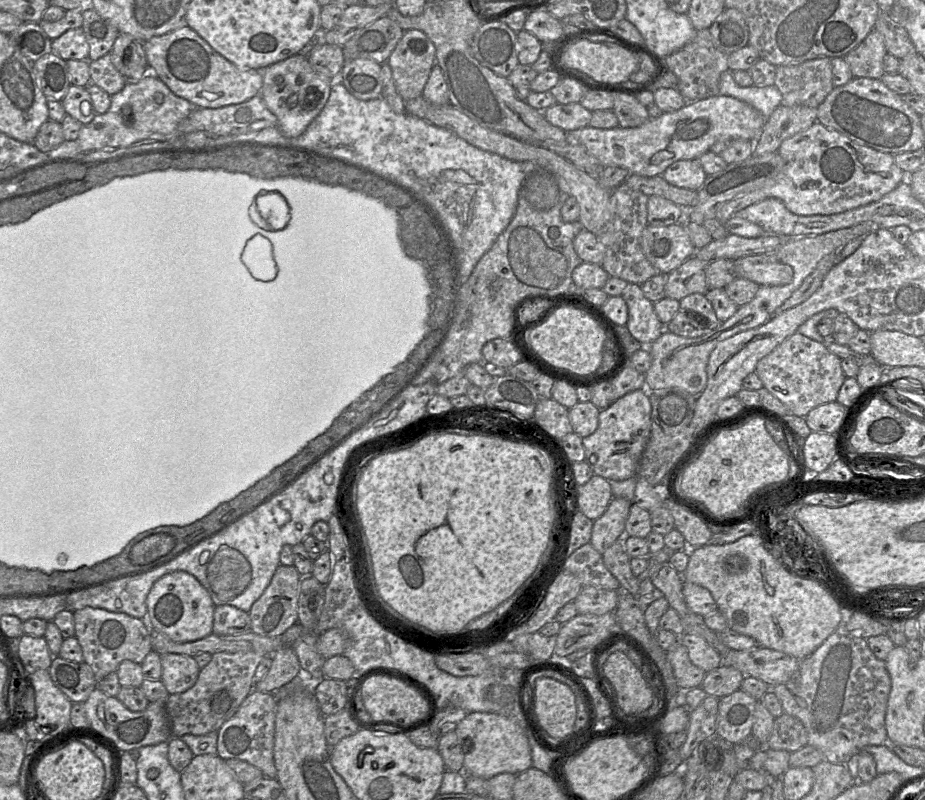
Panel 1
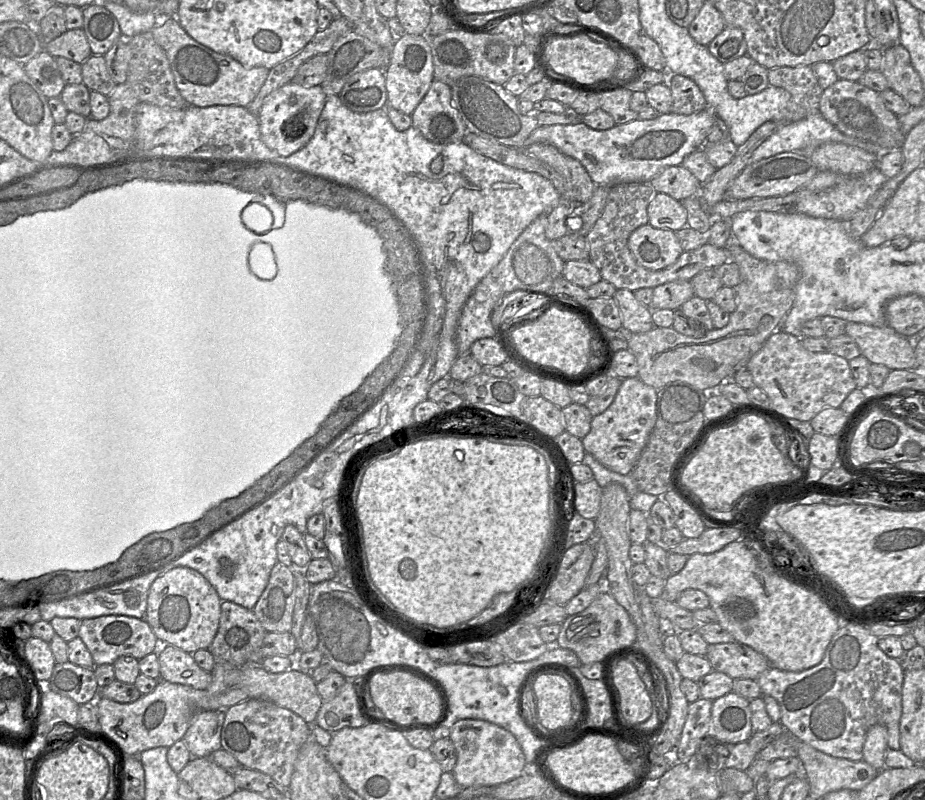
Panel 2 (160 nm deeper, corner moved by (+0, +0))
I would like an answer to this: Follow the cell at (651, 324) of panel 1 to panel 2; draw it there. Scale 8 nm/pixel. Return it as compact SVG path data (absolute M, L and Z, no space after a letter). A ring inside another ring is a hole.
M618 289L613 297L619 307L622 329L627 334L650 331L653 327L652 309L640 303L628 289Z

